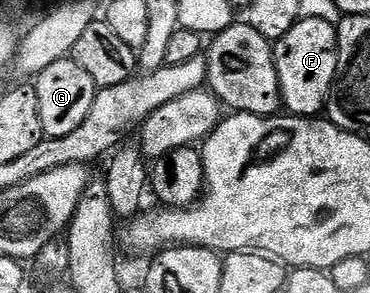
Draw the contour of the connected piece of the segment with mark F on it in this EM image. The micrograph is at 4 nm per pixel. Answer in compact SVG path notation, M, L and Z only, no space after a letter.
M302 18L295 26L291 26L291 30L287 30L287 34L283 34L281 40L273 44L273 57L284 111L295 116L320 117L326 111L329 91L333 88L333 79L337 73L337 25L319 18Z

